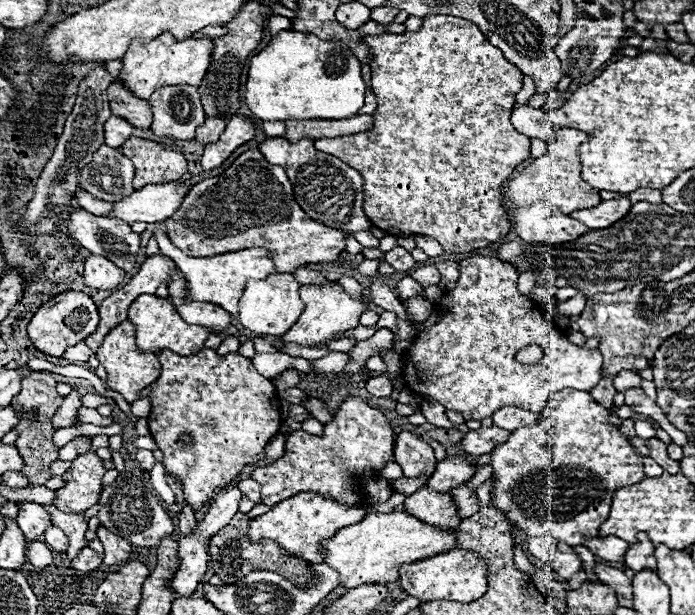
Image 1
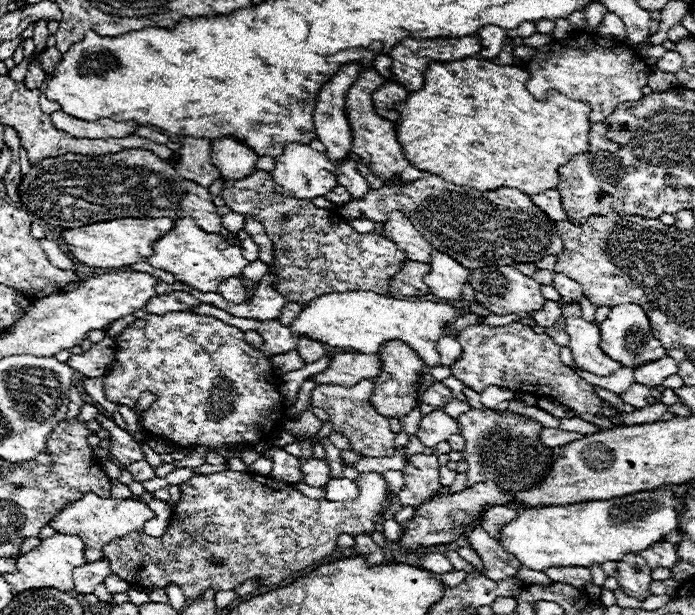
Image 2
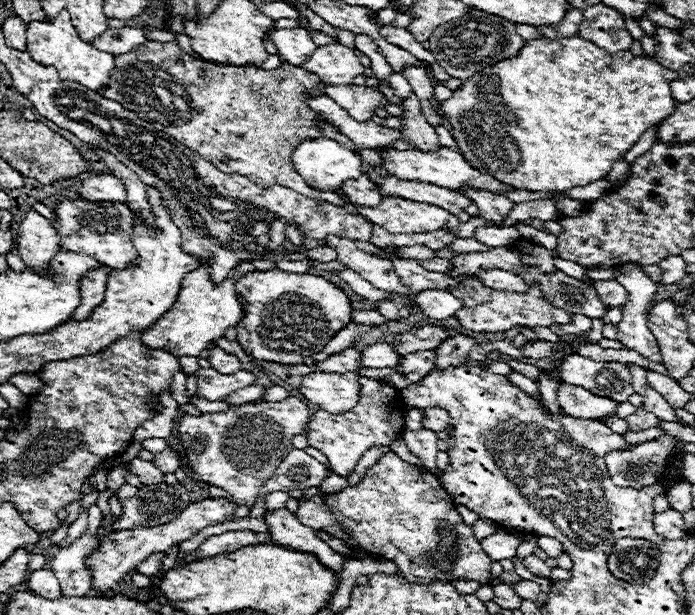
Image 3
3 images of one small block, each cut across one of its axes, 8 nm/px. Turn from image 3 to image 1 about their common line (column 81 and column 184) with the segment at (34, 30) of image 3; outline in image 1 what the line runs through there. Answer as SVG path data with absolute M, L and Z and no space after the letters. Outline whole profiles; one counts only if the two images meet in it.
M170 32L160 34L158 38L150 40L148 44L138 44L134 42L126 56L122 58L122 72L120 72L120 80L134 90L136 96L140 98L150 98L150 94L160 88L160 86L176 86L176 84L192 84L192 86L200 86L206 70L210 68L210 60L212 60L212 48L214 48L214 40L212 38L184 38L184 40L174 40L174 36Z

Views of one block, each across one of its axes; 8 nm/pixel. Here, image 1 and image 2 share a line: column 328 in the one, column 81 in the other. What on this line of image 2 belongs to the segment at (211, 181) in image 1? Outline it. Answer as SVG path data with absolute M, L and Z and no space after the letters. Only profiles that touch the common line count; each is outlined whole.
M120 218L110 222L96 222L82 228L70 228L62 234L62 240L80 262L94 268L122 268L134 262L142 262L154 254L154 242L174 228L172 218Z

